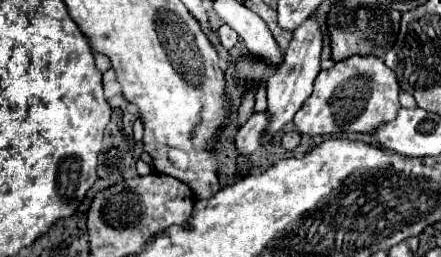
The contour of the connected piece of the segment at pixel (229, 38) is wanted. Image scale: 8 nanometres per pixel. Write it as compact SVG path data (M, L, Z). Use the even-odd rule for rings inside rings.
M222 25L222 27L218 29L218 33L220 33L222 45L224 45L226 49L232 49L232 47L238 43L238 35L236 35L236 31L234 31L232 27L228 27L228 25Z

